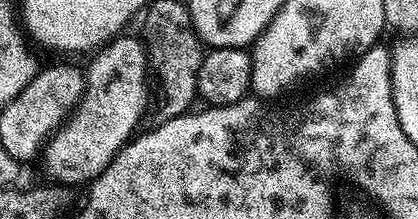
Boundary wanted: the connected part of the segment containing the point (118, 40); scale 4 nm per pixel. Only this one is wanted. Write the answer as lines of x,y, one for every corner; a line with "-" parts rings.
121,33
91,56
84,96
64,126
49,140
44,163
61,184
91,184
137,134
136,126
150,107
150,68
143,38

